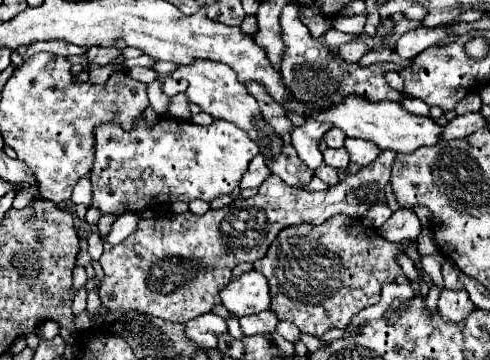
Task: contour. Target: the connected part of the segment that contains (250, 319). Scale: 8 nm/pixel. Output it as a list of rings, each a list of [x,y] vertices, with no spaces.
[[[258,312],[258,314],[250,314],[240,318],[240,326],[244,336],[256,336],[256,334],[270,334],[276,330],[276,316],[272,312]]]

